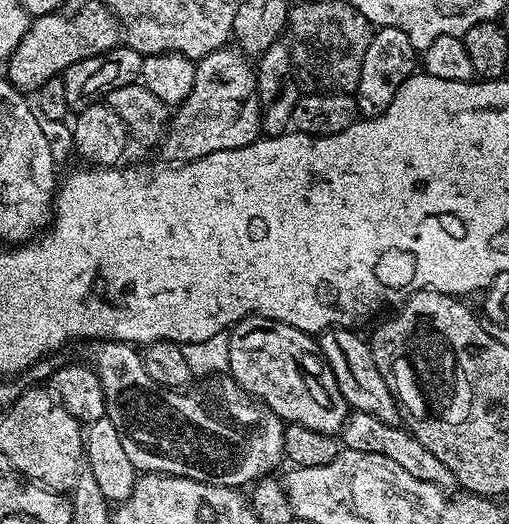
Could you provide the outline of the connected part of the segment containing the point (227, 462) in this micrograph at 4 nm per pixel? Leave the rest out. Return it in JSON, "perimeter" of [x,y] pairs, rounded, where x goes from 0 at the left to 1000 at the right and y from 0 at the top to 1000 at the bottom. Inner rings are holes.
{"perimeter":[[[185,651],[179,653],[177,685],[173,683],[175,698],[185,702],[185,710],[196,719],[196,735],[204,742],[204,758],[208,760],[208,798],[220,803],[220,811],[228,811],[228,819],[240,828],[244,838],[244,857],[251,865],[251,874],[259,878],[259,887],[279,903],[316,903],[320,906],[369,906],[377,914],[413,916],[422,924],[438,929],[466,931],[468,922],[497,924],[517,908],[528,908],[538,897],[536,891],[546,891],[558,884],[558,826],[564,819],[564,809],[548,800],[546,790],[523,775],[513,765],[501,765],[485,748],[477,746],[458,721],[436,719],[426,725],[428,754],[436,760],[436,792],[428,792],[428,777],[413,761],[387,761],[381,754],[358,754],[356,744],[336,742],[332,739],[316,739],[312,731],[301,731],[287,710],[287,695],[277,676],[269,677],[265,664],[251,655],[226,655],[222,651]]]}

